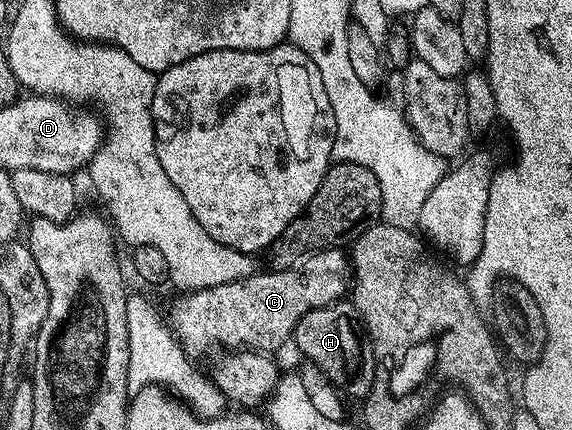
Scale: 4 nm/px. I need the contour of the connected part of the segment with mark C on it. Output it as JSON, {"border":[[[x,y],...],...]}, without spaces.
{"border":[[[340,248],[336,249],[321,249],[317,253],[310,253],[308,257],[303,261],[297,262],[297,264],[291,266],[289,269],[278,269],[276,271],[258,271],[247,279],[239,279],[235,283],[223,283],[219,287],[214,289],[198,289],[194,291],[186,292],[178,299],[177,305],[173,305],[169,309],[169,315],[167,313],[167,324],[169,329],[173,331],[178,343],[182,347],[182,351],[186,353],[189,358],[198,359],[204,355],[208,349],[213,349],[216,345],[226,345],[226,350],[229,351],[273,351],[271,349],[277,349],[284,341],[288,342],[293,336],[293,329],[299,323],[299,319],[303,319],[303,315],[307,315],[309,311],[315,311],[321,307],[327,307],[328,305],[338,304],[342,300],[341,296],[348,294],[351,289],[351,261],[348,256],[345,257]]]}

